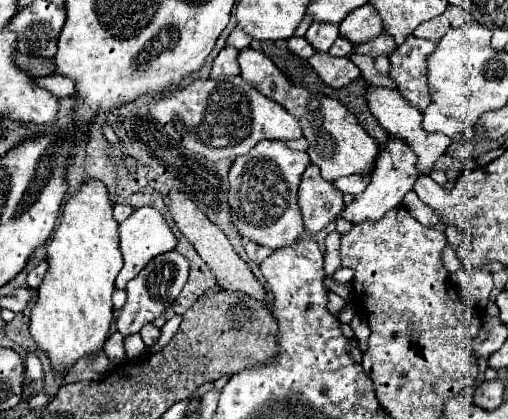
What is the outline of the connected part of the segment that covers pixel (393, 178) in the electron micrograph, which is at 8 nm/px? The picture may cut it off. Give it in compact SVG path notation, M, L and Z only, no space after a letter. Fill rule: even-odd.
M387 134L387 144L379 154L377 170L371 172L371 184L367 186L367 190L363 194L355 196L349 206L345 206L343 218L349 220L351 224L361 224L363 220L383 218L385 212L389 212L391 208L401 204L403 196L413 188L415 180L421 176L421 172L417 170L415 164L417 164L417 156L409 148L409 144L403 138L397 138L397 134Z

